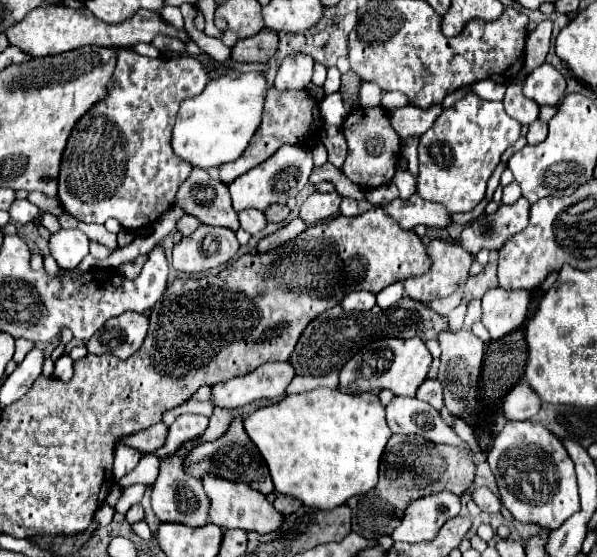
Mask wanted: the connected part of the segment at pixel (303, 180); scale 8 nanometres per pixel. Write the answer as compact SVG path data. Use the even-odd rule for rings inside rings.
M284 145L280 147L270 159L266 159L262 165L250 169L248 173L240 175L228 185L230 197L232 197L232 207L234 211L244 211L244 209L260 209L266 211L270 205L286 205L290 197L296 197L300 189L308 183L310 171L312 171L312 153L310 149L304 147L294 147L294 145Z

